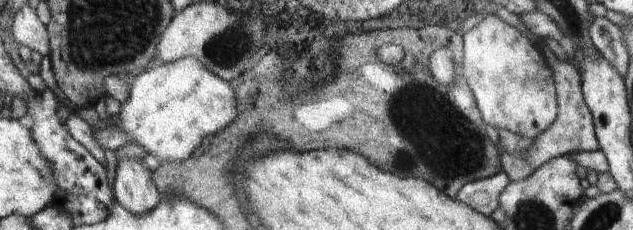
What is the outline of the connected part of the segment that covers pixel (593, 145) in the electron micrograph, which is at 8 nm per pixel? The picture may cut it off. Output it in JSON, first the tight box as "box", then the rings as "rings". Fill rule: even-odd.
{"box":[499,31,599,182],"rings":[[[529,31],[528,34],[523,33],[525,36],[530,37],[530,41],[534,45],[538,45],[538,49],[543,53],[543,56],[547,59],[551,70],[553,71],[553,76],[555,79],[556,93],[557,93],[557,106],[558,113],[555,119],[555,122],[546,130],[543,131],[540,135],[537,135],[533,140],[535,141],[529,152],[524,156],[515,156],[509,154],[508,152],[501,151],[499,155],[499,162],[501,163],[502,171],[506,172],[506,175],[509,177],[511,182],[517,182],[518,180],[526,179],[536,168],[539,168],[541,165],[544,165],[547,161],[550,161],[552,158],[557,158],[560,156],[567,156],[568,154],[577,154],[578,152],[593,152],[599,149],[599,141],[597,140],[595,134],[595,125],[593,122],[593,115],[589,110],[589,107],[586,105],[582,90],[581,90],[581,75],[579,71],[574,67],[570,62],[559,61],[552,50],[536,37],[532,32]]]}

